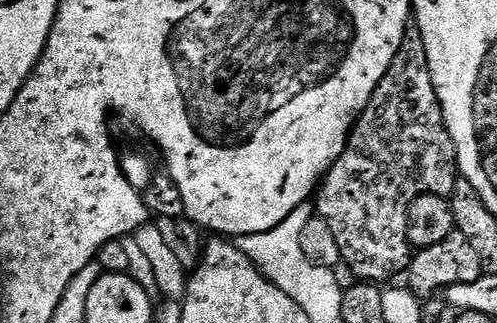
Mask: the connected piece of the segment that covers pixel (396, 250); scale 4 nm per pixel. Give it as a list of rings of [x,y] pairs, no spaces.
[[[411,23],[407,25],[404,31],[404,39],[400,43],[400,51],[396,51],[396,55],[392,59],[392,63],[388,67],[384,79],[380,79],[380,83],[372,95],[372,99],[366,104],[365,111],[355,121],[354,128],[350,131],[350,137],[346,141],[346,150],[342,152],[340,159],[336,159],[334,166],[322,178],[320,188],[316,193],[316,213],[317,216],[324,219],[324,223],[328,223],[328,228],[332,230],[332,235],[340,247],[340,255],[342,256],[345,268],[350,268],[358,276],[355,278],[361,279],[366,283],[390,283],[393,282],[390,280],[397,273],[400,273],[400,275],[405,274],[410,266],[412,246],[406,234],[410,204],[422,193],[431,193],[432,195],[449,198],[459,180],[460,174],[458,172],[456,147],[452,143],[452,135],[444,123],[440,99],[436,95],[436,87],[432,83],[432,71],[428,67],[428,51],[424,51],[424,35],[420,35],[418,24]]]

